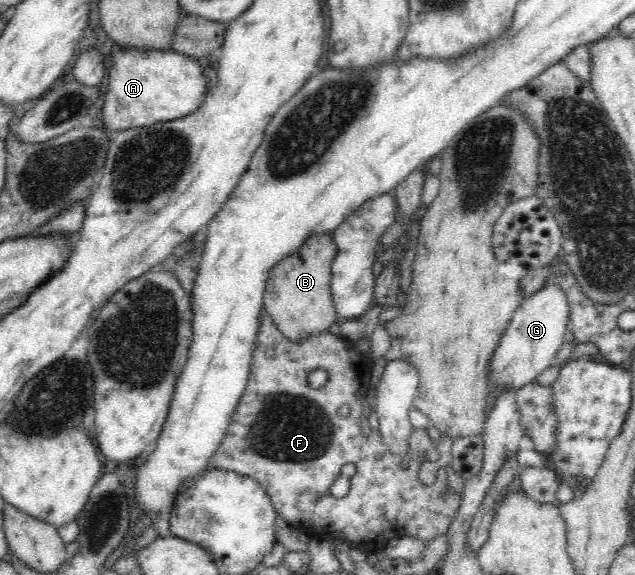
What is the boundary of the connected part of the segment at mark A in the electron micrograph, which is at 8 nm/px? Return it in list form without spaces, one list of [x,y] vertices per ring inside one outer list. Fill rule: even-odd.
[[[117,48],[113,52],[108,80],[101,120],[110,130],[151,126],[189,116],[201,108],[208,94],[207,77],[199,66],[199,61],[171,49]]]

